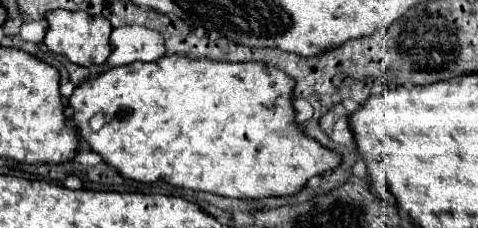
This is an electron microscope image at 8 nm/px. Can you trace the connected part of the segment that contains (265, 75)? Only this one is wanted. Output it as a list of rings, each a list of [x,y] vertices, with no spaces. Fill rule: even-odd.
[[[167,54],[167,58],[161,58],[157,62],[133,62],[133,64],[127,64],[127,66],[111,68],[111,70],[99,74],[97,78],[91,78],[91,80],[79,84],[77,90],[73,92],[71,100],[69,100],[69,106],[73,110],[73,122],[79,130],[79,136],[91,146],[91,150],[101,154],[107,164],[117,168],[123,178],[137,180],[137,182],[163,180],[163,182],[169,182],[173,186],[203,190],[203,192],[229,196],[229,198],[265,198],[265,196],[287,196],[287,194],[291,196],[291,194],[297,194],[307,184],[309,178],[325,174],[329,170],[335,170],[341,164],[341,154],[339,152],[321,146],[315,138],[309,138],[305,132],[299,130],[299,124],[295,122],[295,108],[293,108],[293,86],[295,86],[295,80],[291,76],[287,76],[285,72],[281,72],[273,66],[267,66],[263,62],[189,60],[189,58],[183,58],[183,56]],[[95,114],[101,114],[107,122],[97,132],[91,130],[91,126],[89,126],[89,120]]]

